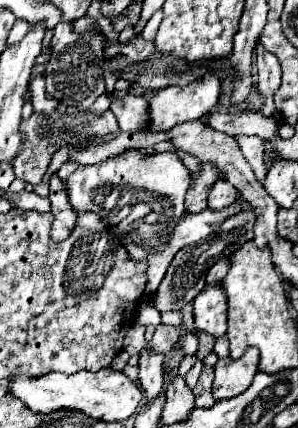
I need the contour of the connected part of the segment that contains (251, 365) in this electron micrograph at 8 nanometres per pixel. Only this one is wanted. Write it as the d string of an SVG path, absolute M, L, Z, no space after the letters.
M249 347L243 357L239 359L219 359L215 365L215 379L213 379L213 397L229 399L239 395L243 389L247 389L253 381L253 375L257 373L259 363L259 349Z

